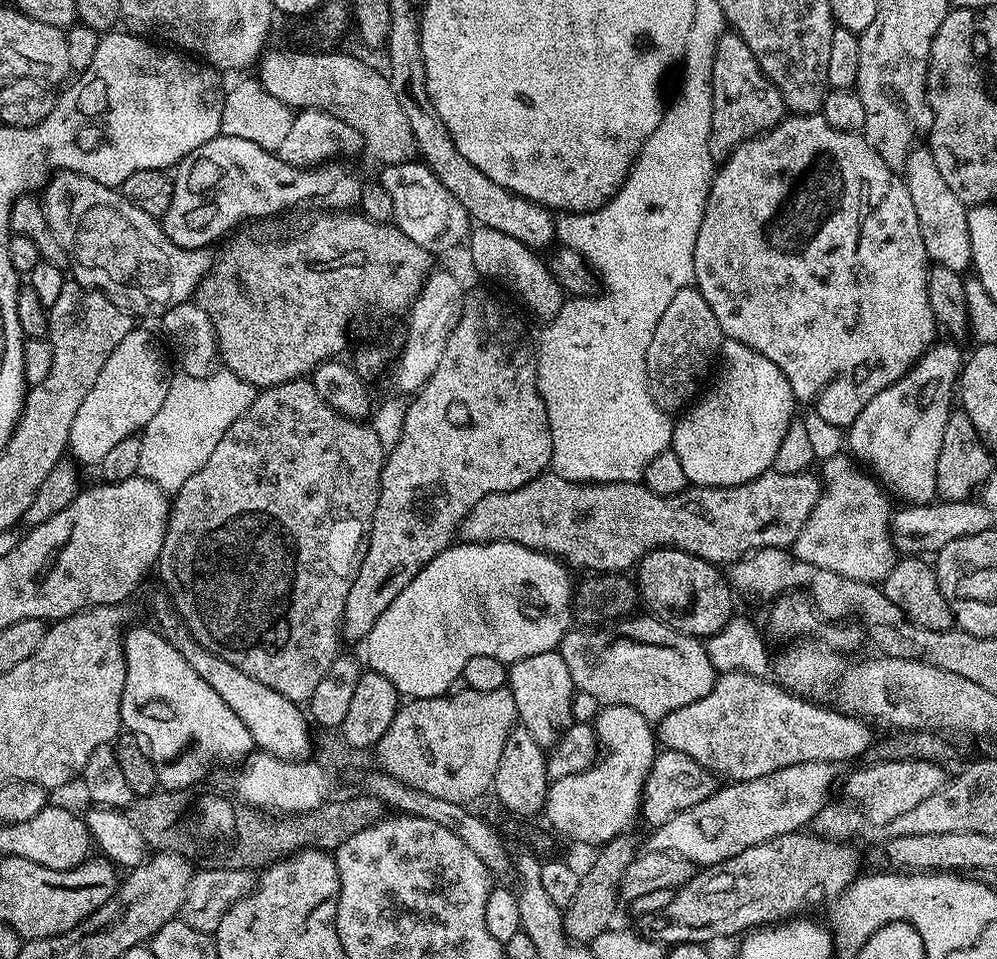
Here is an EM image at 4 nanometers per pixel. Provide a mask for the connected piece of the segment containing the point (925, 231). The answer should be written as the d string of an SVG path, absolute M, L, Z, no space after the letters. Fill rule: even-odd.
M926 146L913 147L906 161L906 183L910 198L914 198L914 210L918 214L918 230L922 230L922 242L926 242L926 254L933 265L941 264L958 273L965 271L972 262L970 232L968 230L968 208L946 186L932 151Z

